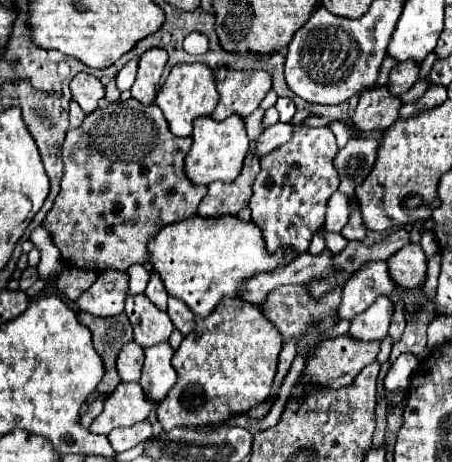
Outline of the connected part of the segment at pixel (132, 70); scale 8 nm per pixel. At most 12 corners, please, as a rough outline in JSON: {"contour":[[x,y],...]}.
{"contour":[[138,60],[128,62],[116,76],[120,92],[128,90],[136,78]]}

